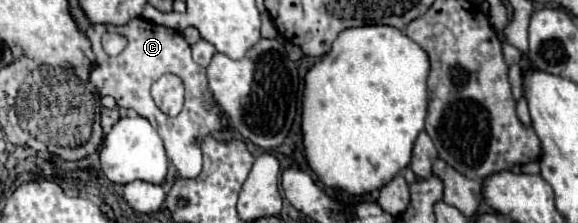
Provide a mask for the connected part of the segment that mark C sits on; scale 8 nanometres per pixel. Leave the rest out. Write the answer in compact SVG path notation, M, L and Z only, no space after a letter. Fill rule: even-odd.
M134 18L124 26L112 26L112 24L92 24L86 30L86 36L92 40L92 50L96 54L98 68L92 70L90 82L100 88L100 96L112 96L116 98L120 108L134 110L138 116L150 120L150 124L158 130L166 154L170 162L176 166L180 178L196 178L202 170L202 148L200 142L206 136L218 136L220 132L220 118L216 106L212 106L212 94L206 84L206 70L198 66L192 60L190 46L182 38L180 32L172 28L158 26L154 22L148 22L144 18ZM104 32L120 32L128 38L128 46L118 56L108 56L102 50L100 38ZM158 74L176 74L182 78L186 86L186 104L176 118L168 118L162 114L152 96L150 96L150 84L158 80Z

